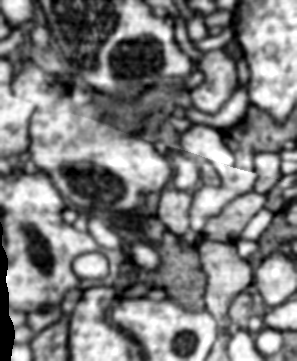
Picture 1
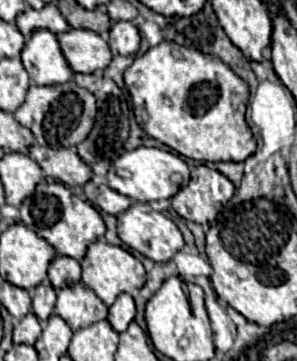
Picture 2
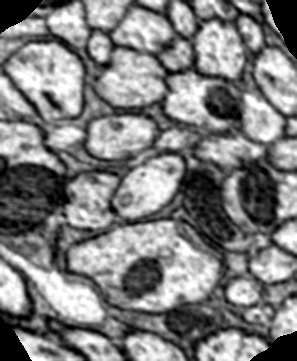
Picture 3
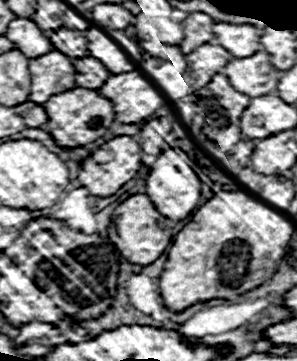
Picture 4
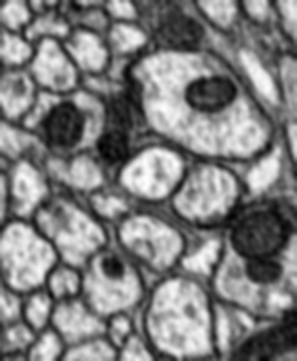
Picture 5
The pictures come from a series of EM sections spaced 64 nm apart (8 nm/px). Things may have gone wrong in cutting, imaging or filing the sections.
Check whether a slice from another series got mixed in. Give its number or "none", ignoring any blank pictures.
1

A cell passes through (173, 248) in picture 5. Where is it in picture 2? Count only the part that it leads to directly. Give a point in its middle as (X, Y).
(149, 231)

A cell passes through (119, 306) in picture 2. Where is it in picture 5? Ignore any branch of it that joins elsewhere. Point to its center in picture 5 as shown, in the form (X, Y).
(120, 327)

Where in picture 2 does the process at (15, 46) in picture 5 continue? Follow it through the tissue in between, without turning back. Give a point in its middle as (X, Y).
(6, 38)

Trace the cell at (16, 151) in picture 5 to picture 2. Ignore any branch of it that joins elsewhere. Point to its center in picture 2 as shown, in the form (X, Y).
(4, 131)

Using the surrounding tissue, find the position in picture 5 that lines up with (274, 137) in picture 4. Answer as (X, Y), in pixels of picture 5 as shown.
(70, 55)

